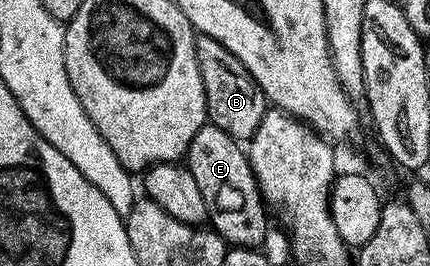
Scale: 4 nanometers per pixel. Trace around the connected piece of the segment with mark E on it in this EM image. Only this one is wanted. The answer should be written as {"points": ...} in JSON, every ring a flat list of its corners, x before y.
{"points":[[207,122,201,129,197,129,197,137,193,137,185,156,185,165,189,173,193,173,193,178,201,189,201,198,205,200,210,226,222,237,224,243,231,247,262,248,262,243,267,239,268,208,259,193,259,182,255,179,251,162,248,161,246,150,241,146,240,140,229,137,225,129,217,129,217,125]]}

